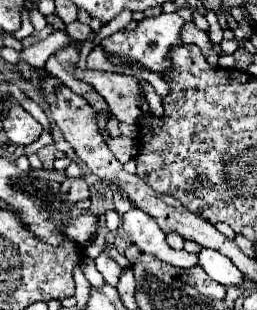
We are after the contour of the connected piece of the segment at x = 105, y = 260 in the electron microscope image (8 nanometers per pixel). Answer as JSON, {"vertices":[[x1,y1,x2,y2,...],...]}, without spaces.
{"vertices":[[100,254,100,256,96,258,96,268,98,268,98,272,104,276,106,284,110,284,110,286,116,286,116,284,118,284,118,276,120,276,122,268,120,268,108,254]]}

